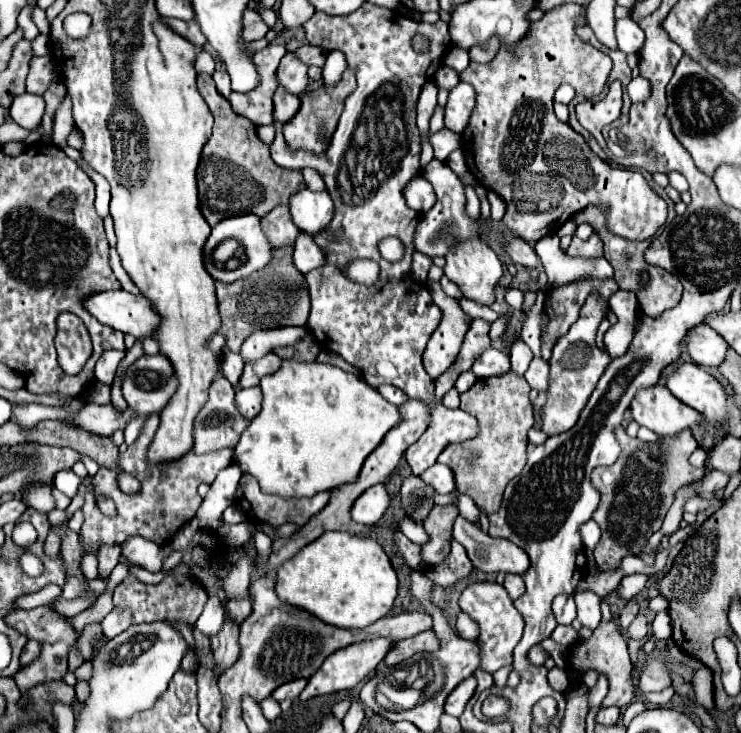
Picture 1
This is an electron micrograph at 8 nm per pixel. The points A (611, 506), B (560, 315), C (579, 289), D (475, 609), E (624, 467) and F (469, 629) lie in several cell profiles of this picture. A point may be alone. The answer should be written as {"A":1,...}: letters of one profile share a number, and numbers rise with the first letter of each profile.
{"A":1,"B":2,"C":2,"D":3,"E":1,"F":4}

